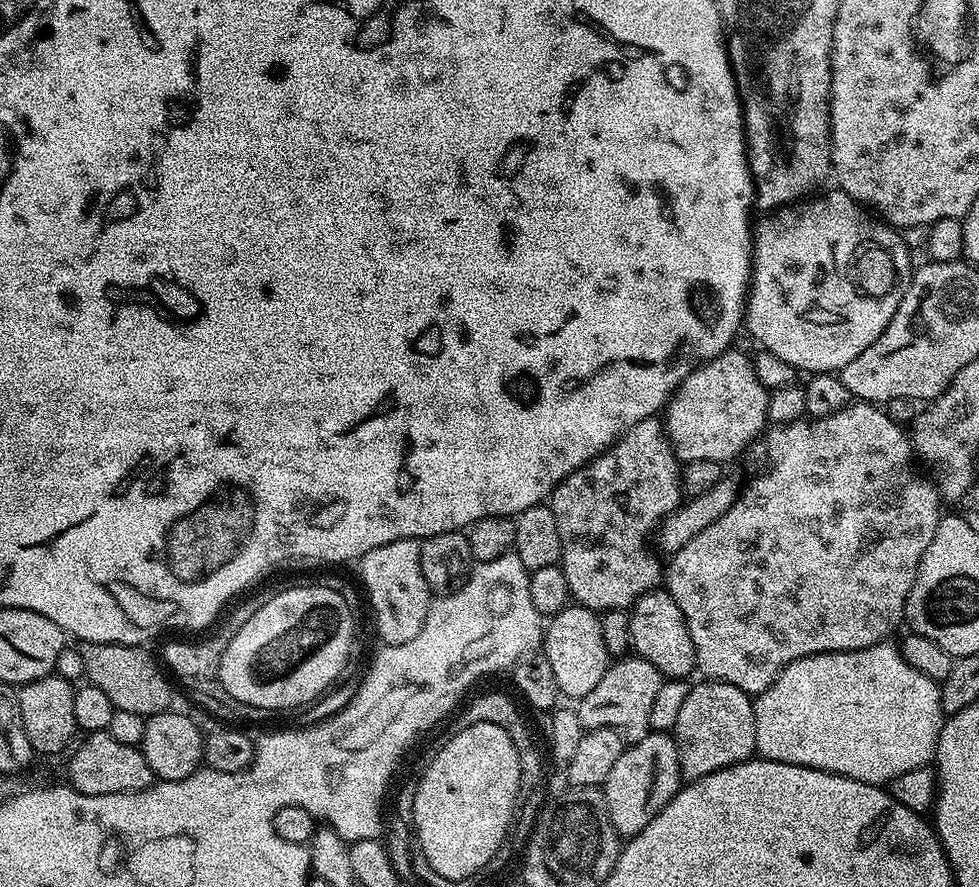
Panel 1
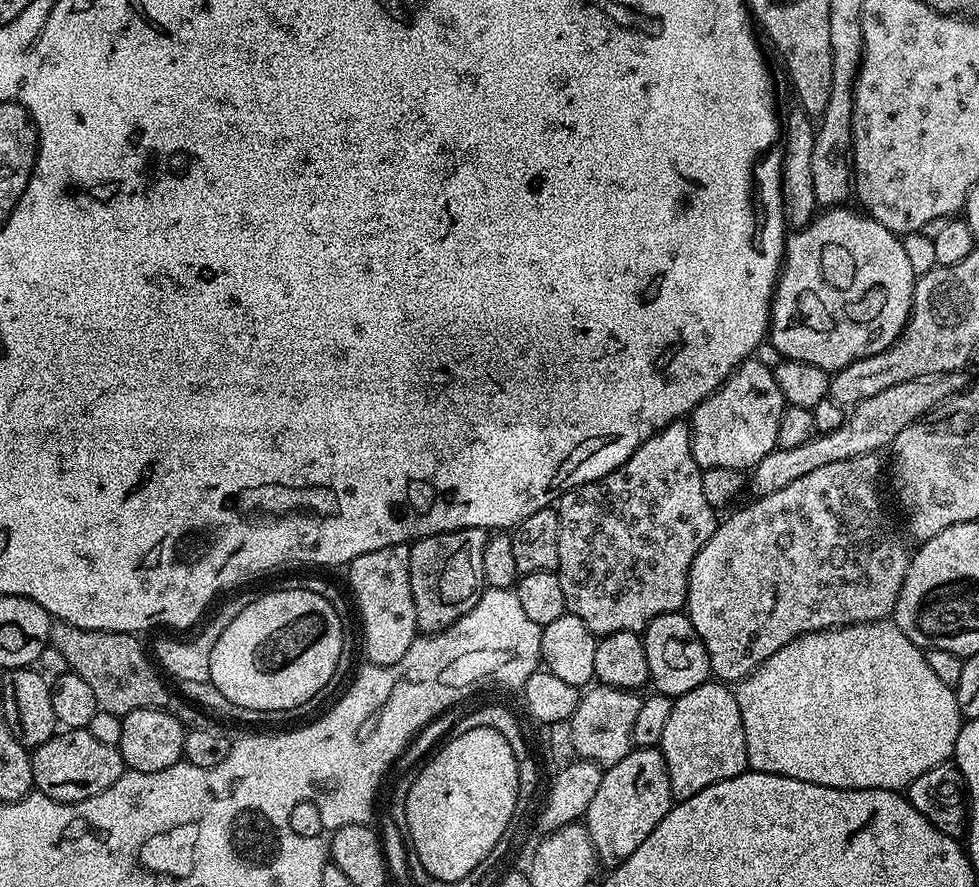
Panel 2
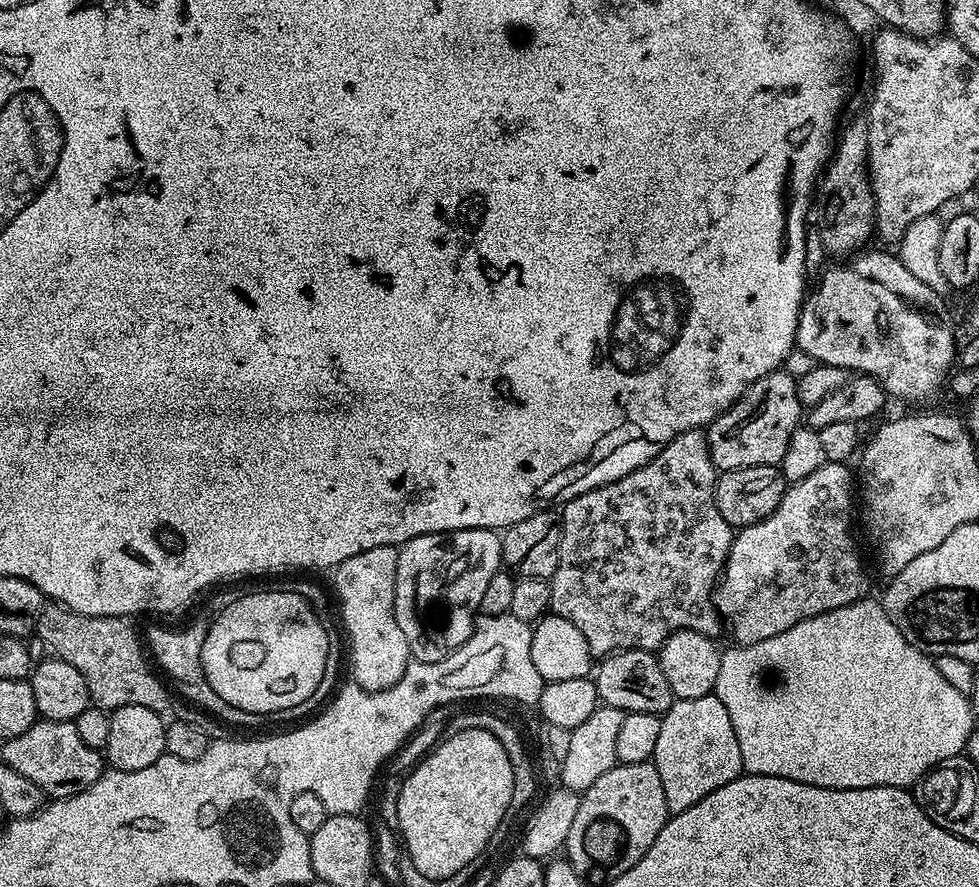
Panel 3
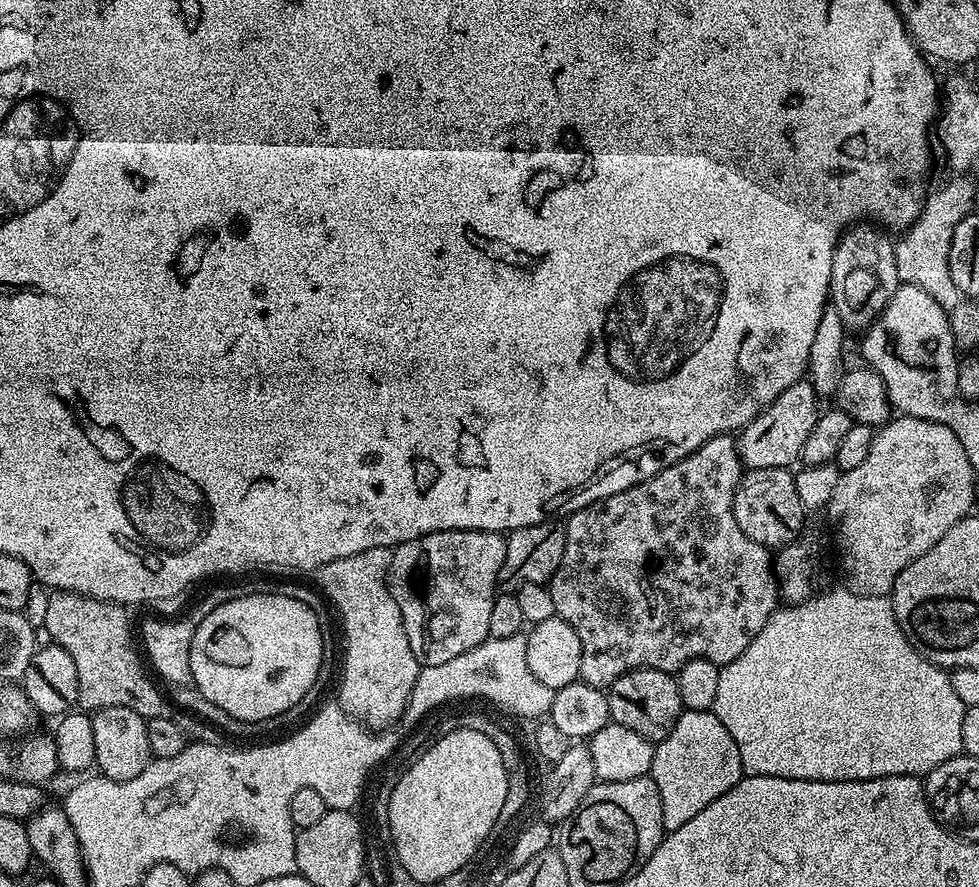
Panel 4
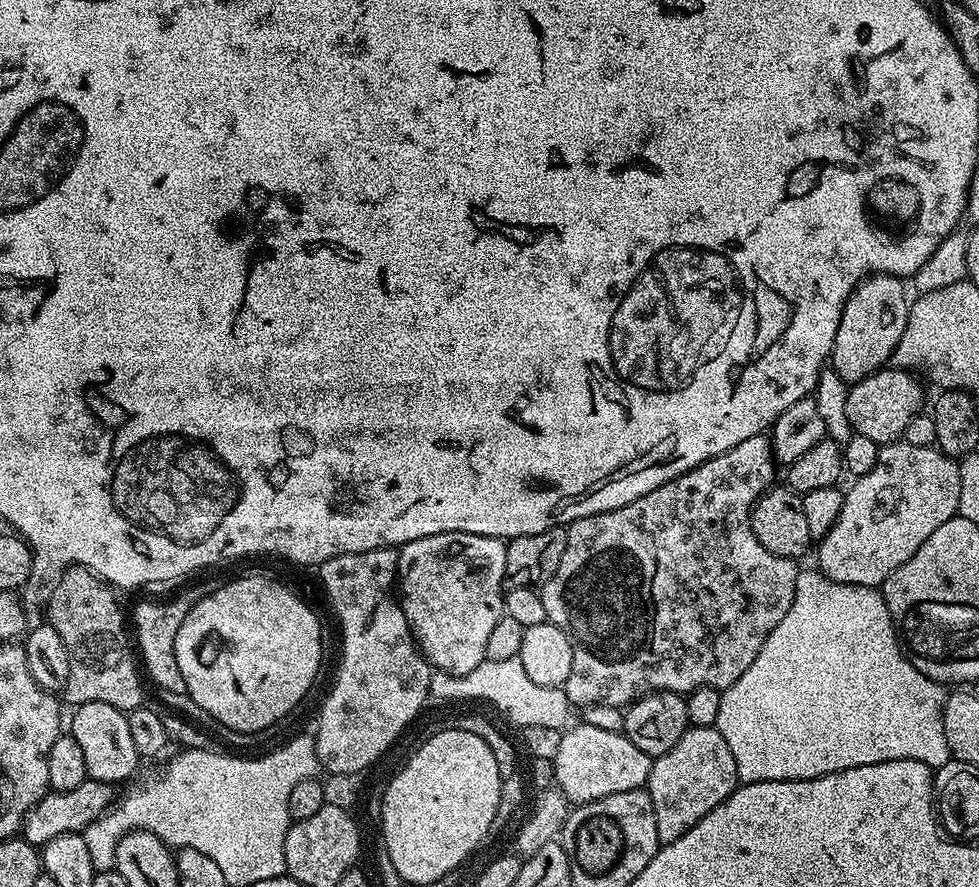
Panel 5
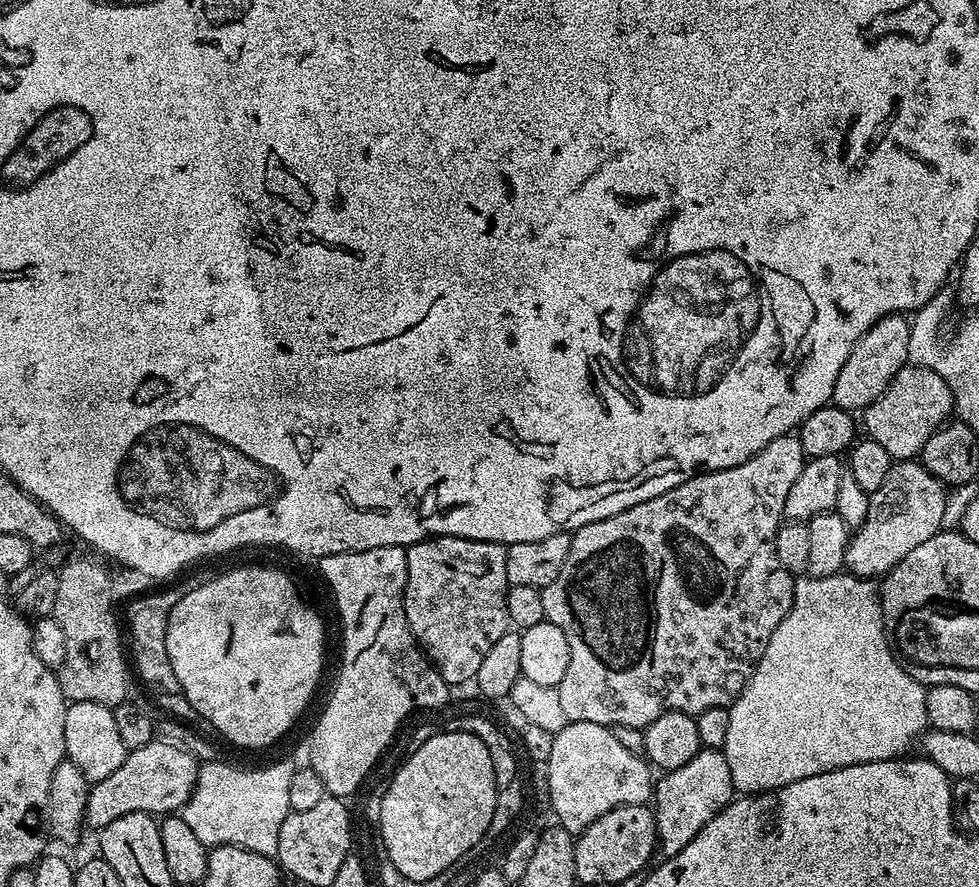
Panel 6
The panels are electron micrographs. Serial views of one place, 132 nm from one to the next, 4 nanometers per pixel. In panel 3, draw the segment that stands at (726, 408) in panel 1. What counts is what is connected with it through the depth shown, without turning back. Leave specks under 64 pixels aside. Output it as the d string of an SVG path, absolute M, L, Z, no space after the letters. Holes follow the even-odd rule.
M784 371L771 372L749 384L748 389L734 402L734 406L727 408L717 420L713 420L708 425L706 431L710 446L710 458L720 472L729 472L735 468L749 468L750 466L779 465L780 459L786 454L794 430L801 427L802 424L802 405L796 389L797 377Z

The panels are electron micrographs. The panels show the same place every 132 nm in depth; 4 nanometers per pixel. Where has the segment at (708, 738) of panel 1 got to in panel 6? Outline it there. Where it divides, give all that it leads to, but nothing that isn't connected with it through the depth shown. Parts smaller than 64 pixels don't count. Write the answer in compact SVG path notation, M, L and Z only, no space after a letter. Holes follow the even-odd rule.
M701 747L698 754L694 754L694 758L690 758L690 762L686 762L686 766L678 766L678 770L673 772L664 772L663 775L655 781L654 784L654 811L656 814L656 839L658 841L658 852L661 857L667 858L678 854L678 850L682 850L685 846L690 846L690 842L698 834L698 830L702 830L702 826L706 826L706 822L710 822L710 818L714 818L721 812L727 804L732 803L734 799L734 789L732 787L732 779L730 778L730 766L726 762L723 751L715 748Z

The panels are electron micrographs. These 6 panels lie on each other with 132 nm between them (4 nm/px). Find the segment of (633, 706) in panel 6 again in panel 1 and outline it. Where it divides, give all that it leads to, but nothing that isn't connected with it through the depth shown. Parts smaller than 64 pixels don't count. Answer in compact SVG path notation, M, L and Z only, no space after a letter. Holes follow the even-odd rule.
M656 416L635 424L603 454L567 476L553 490L550 507L562 538L559 567L566 574L571 599L581 608L603 614L631 609L646 593L657 591L662 584L662 560L660 564L661 557L650 547L650 537L681 503L682 464L670 446L663 419Z

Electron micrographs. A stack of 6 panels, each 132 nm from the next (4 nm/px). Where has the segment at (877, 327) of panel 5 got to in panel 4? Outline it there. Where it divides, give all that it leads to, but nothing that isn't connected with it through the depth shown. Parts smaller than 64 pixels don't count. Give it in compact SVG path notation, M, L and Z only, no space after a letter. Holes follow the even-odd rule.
M856 222L845 231L832 252L830 302L837 308L845 329L869 328L901 285L895 266L896 245L887 235L891 236L875 223Z

